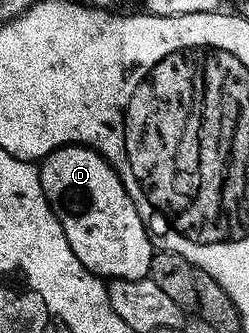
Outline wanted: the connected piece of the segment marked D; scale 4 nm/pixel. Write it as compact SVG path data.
M63 146L40 166L44 196L76 252L76 260L103 280L149 278L156 247L120 176L89 146Z

